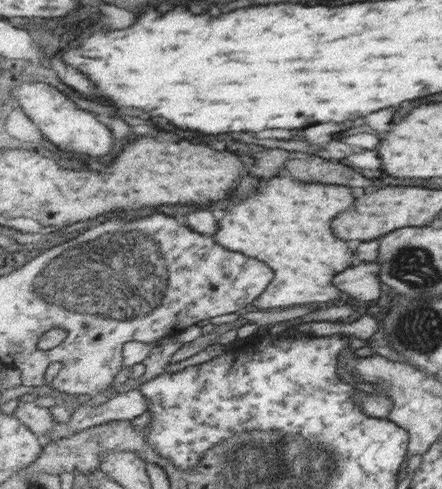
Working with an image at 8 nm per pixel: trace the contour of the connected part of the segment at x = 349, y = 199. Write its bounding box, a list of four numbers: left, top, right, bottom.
[214,178,359,310]

